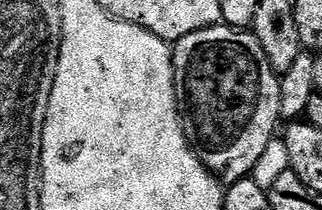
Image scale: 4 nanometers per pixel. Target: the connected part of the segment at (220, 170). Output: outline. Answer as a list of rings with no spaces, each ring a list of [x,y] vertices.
[[[223,23],[211,25],[208,29],[194,31],[175,42],[172,62],[176,76],[176,99],[180,102],[184,134],[188,136],[188,144],[195,149],[196,158],[225,186],[251,178],[258,159],[265,154],[272,138],[277,136],[276,124],[281,124],[282,121],[281,78],[270,67],[258,39],[251,32],[234,29]]]

